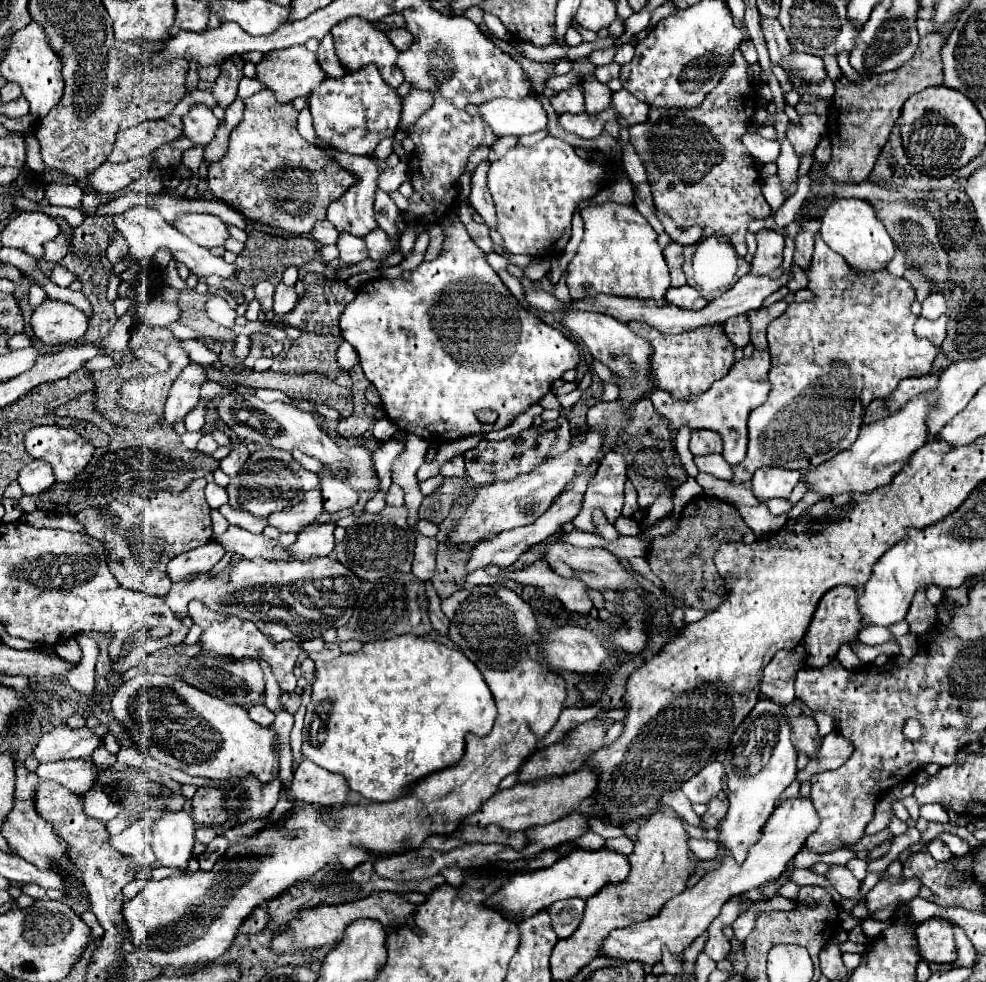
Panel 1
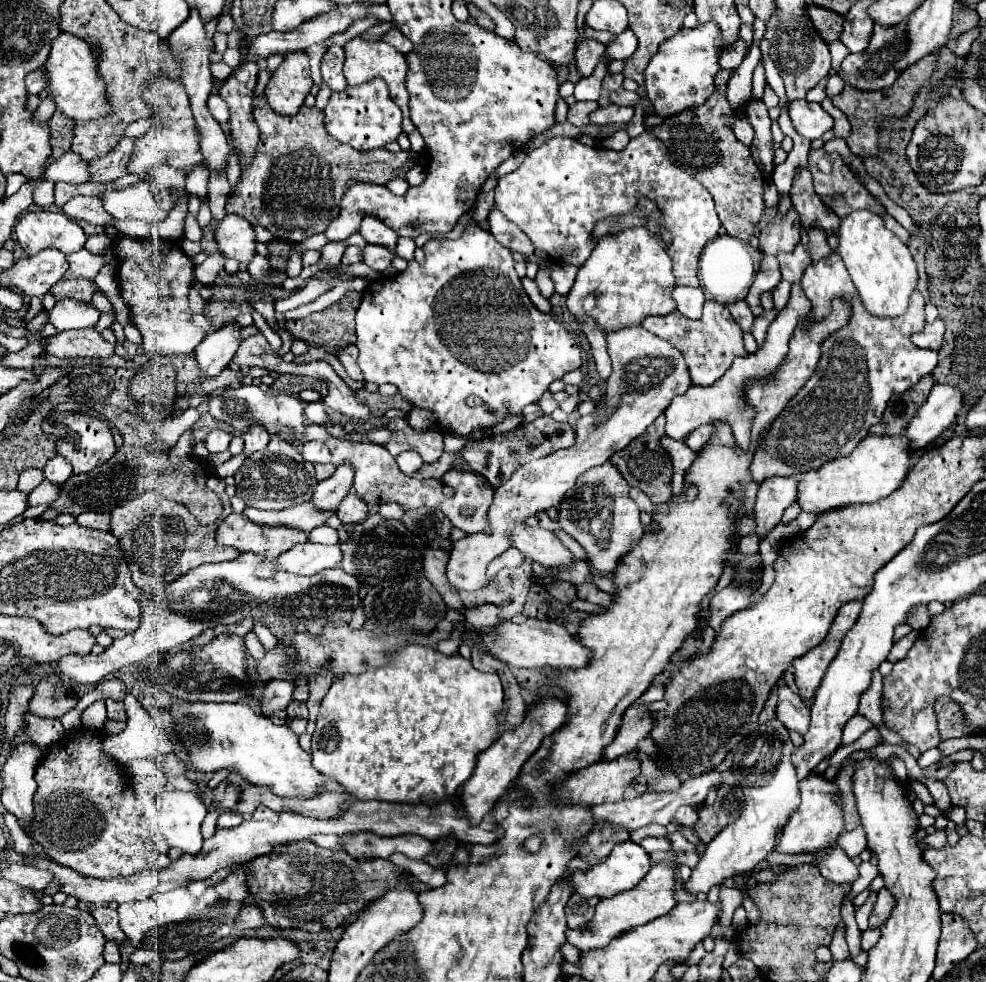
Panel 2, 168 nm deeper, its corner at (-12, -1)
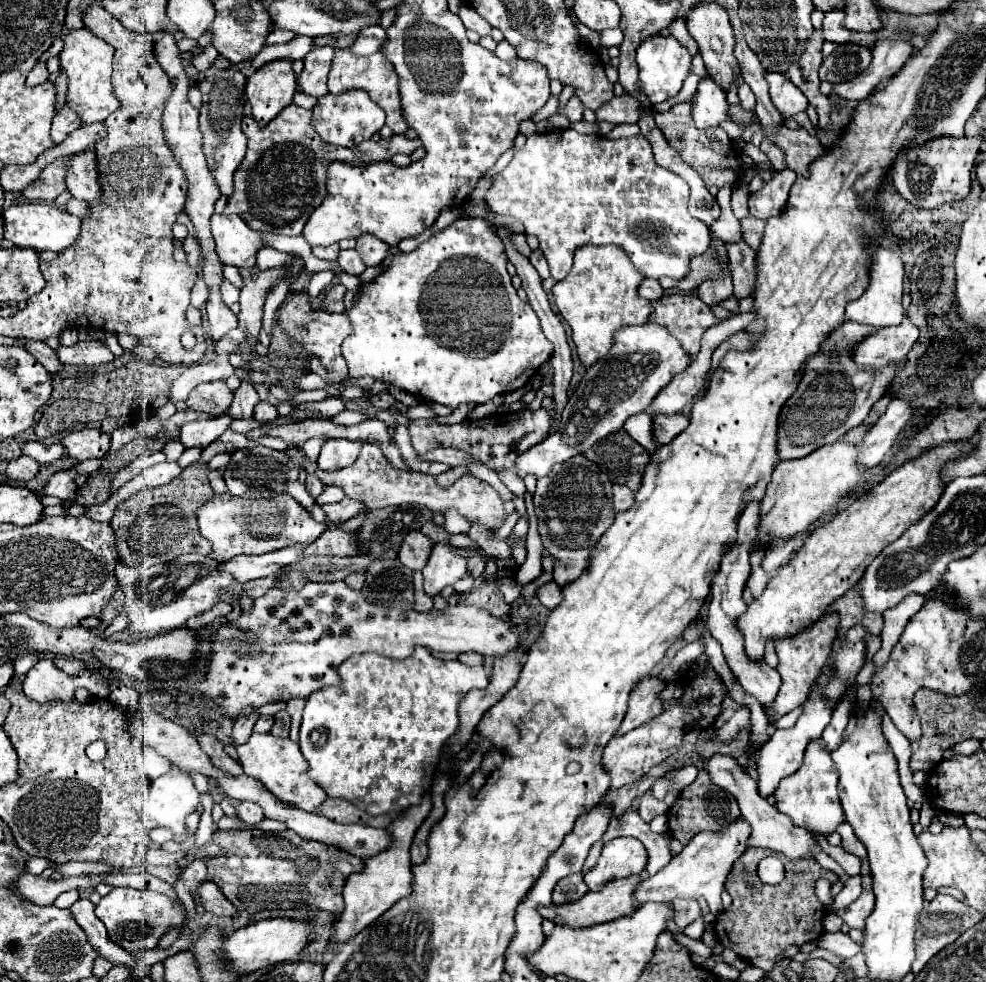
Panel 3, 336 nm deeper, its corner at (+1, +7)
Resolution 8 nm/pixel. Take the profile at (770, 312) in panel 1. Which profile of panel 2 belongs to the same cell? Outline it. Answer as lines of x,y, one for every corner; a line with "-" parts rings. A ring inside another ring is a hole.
763,256
761,260
761,266
759,266
759,272
751,284
751,290
747,294
747,304
751,308
753,314
763,314
763,308
761,308
761,294
763,292
773,292
775,286
781,282
781,272
779,272
779,262
777,258
771,258
771,256

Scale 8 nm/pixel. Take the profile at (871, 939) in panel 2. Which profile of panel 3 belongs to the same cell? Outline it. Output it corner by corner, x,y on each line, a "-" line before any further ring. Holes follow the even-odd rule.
824,932
820,938
818,938
818,948
826,948
830,952
834,952
836,956
840,958
852,958
860,952
860,944
856,944
848,934
844,932
836,932
836,934
830,934
830,932

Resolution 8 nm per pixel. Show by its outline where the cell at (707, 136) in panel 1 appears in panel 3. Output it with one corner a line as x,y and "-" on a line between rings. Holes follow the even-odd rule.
684,102
684,104
676,104
672,106
668,112
664,114
654,114
656,126
662,130
662,134
666,136
668,144
680,154
680,158
690,164
700,178
704,180
706,186
734,186
742,174
742,162
740,162
740,150
732,140
728,138
728,134
722,128
704,128
698,130
694,126
692,120
692,104

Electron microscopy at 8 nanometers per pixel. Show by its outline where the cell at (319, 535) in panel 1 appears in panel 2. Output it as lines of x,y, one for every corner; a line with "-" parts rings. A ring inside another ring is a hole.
299,544
281,554
275,560
265,560
263,566
255,572
257,578
273,578
275,572
289,572
301,576
313,576
325,568
335,568
341,562
343,554
339,544
337,546
323,546
323,544

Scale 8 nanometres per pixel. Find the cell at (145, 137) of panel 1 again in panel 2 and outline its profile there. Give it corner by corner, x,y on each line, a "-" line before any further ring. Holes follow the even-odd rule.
123,138
111,152
107,152
103,158
95,158
95,162
89,162
89,174
91,182
111,182
127,174
127,162
133,150
133,138

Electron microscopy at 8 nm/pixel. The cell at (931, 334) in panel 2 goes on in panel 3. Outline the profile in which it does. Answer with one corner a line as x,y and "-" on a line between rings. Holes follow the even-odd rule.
904,318
902,324
880,328
870,334
870,338
862,340
862,344
854,348
854,362
862,368
878,368
890,360
902,360
918,338
918,326
910,318

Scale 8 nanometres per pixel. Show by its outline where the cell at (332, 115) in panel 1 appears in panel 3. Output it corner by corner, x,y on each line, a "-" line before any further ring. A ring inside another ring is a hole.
346,90
342,94
326,94
318,98
316,106
312,108
312,122
314,130
320,134
324,142
338,144
338,146
354,146
362,140
372,138
386,122
384,110
366,94
366,90

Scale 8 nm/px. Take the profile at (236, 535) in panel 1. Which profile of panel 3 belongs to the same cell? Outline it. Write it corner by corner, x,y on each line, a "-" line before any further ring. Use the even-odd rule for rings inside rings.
258,490
258,492
250,491
244,496
232,496
232,494
214,494
210,502
206,502
200,510
198,510
198,528
200,534
212,542
212,558
226,562
238,554
266,554
270,550
278,550
282,546
292,546
294,542
302,542
302,544
312,544
324,530
326,530
326,522
320,524
316,522
292,496
288,496
286,492
278,494
278,492
270,492
270,490

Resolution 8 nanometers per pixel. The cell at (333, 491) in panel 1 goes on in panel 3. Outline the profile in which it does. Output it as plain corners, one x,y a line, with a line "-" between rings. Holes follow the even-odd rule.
348,496
342,498
342,500
336,502
336,504
324,504
324,506
322,506
324,514
326,514
328,520
334,522
334,524
342,524
342,522
354,518
362,508
364,508
362,502
352,500
352,498
348,498

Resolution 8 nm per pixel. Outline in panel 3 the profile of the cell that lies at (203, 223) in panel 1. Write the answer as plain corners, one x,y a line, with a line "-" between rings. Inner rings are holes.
214,214
212,236
216,240
216,254
222,264
254,266
256,252
264,246
260,232
254,232
238,218
238,214

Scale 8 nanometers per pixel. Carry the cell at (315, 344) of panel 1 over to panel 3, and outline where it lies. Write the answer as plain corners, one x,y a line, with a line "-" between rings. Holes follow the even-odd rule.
334,284
322,298
322,304
320,304
320,310
326,310
330,314
338,314
338,312
344,312
344,294
346,294
346,288
342,284

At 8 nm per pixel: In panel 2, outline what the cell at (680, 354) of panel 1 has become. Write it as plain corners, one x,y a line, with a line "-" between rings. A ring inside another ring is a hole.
707,300
707,304
711,308
705,308
703,316
699,320
689,320
683,314
679,314
679,310
675,310
669,316
653,316
653,318
647,318
643,322
643,328
647,328
649,332
665,338
667,342
671,342
673,346
677,346
683,352
685,362
687,362
689,372
691,372
691,380
697,386
715,384
727,372
733,358
747,354
747,350
743,346
741,328
731,318
729,310
723,304
717,304
717,302
711,302
711,300

